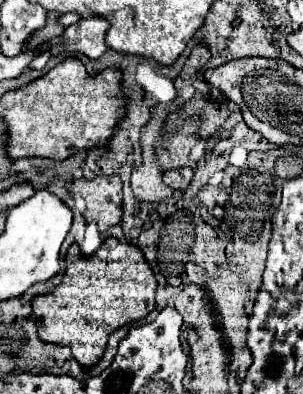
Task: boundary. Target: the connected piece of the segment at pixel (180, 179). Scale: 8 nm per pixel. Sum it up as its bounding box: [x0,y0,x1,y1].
[164,166,194,190]

